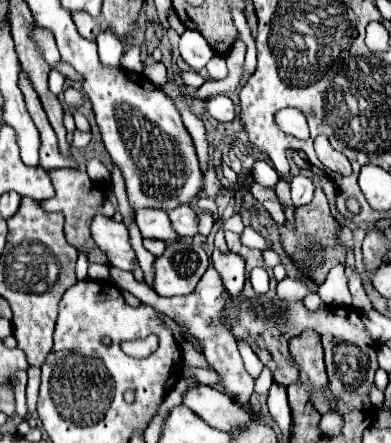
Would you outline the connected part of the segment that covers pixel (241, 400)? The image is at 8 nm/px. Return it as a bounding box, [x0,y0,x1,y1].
[110,268,255,406]

